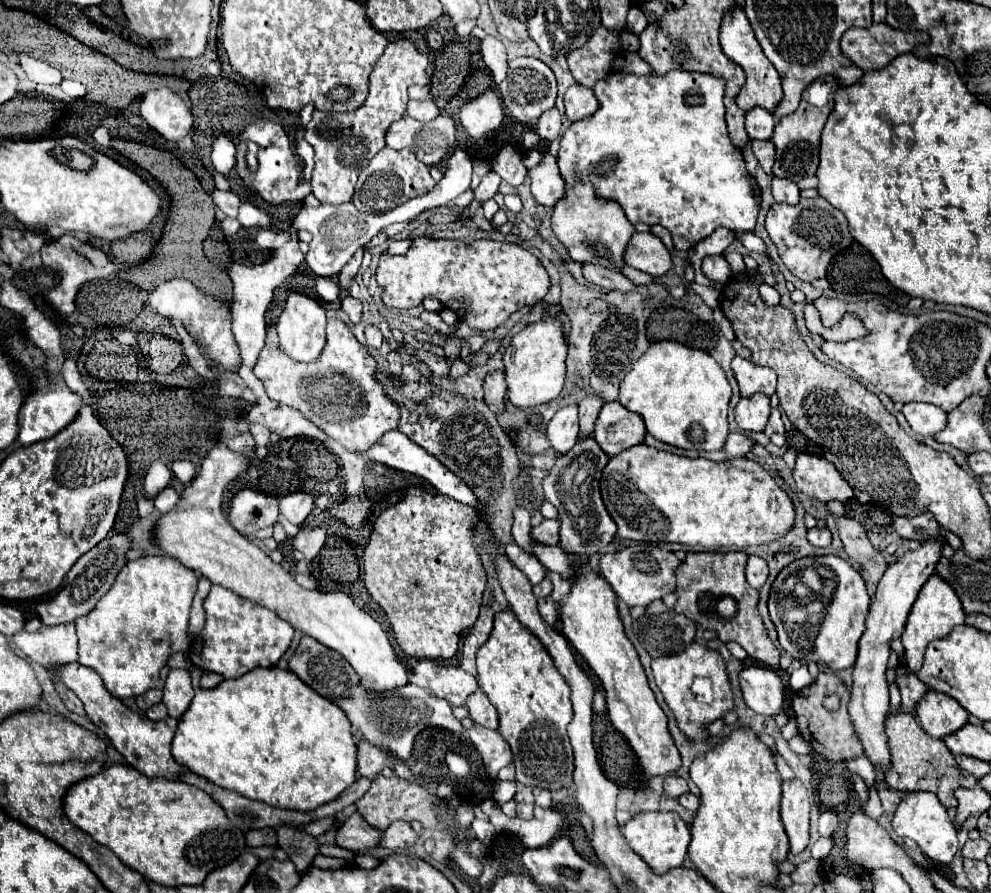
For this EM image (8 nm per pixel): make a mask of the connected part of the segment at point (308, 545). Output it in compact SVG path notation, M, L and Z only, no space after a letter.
M321 528L301 530L301 532L295 536L293 544L295 544L295 548L301 550L301 552L305 554L305 558L311 562L317 554L319 554L321 546L325 544L325 532L323 532Z

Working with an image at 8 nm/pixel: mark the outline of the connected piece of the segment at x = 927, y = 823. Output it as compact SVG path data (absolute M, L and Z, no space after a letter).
M933 792L905 794L895 816L893 816L893 832L901 840L905 840L905 838L915 840L919 844L919 848L923 850L923 854L933 862L949 864L953 860L955 852L959 850L957 834L955 834L955 828L951 824L949 816L947 816L947 810L941 806L939 798Z

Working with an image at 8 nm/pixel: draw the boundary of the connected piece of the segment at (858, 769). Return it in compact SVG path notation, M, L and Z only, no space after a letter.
M863 756L850 759L845 762L847 768L853 773L859 775L866 783L868 789L876 782L876 772L870 760Z

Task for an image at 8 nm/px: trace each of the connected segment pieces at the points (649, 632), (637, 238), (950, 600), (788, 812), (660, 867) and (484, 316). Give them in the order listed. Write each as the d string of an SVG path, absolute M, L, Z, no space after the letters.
M663 600L651 602L647 612L633 622L633 632L651 658L677 654L695 638L695 624L673 612Z
M635 232L625 250L627 266L633 266L651 276L663 276L671 268L669 250L651 232Z
M933 574L921 588L921 592L909 612L905 632L901 636L903 646L905 646L905 666L911 672L917 672L923 664L923 654L925 654L927 644L933 640L945 638L953 630L953 626L961 626L963 620L965 620L965 610L961 606L961 600L957 600L955 590L951 590L951 586L941 576Z
M799 780L783 782L781 820L789 836L789 854L803 852L810 843L809 792Z
M641 812L627 824L623 824L621 834L631 846L631 850L645 860L645 864L653 870L653 874L665 874L673 868L679 868L685 860L687 846L691 842L687 824L675 812Z
M415 238L411 248L403 256L391 256L389 252L381 254L377 268L377 282L383 286L383 302L387 308L413 308L425 296L437 296L445 306L457 310L461 320L465 320L471 328L485 332L487 328L497 328L505 322L513 312L527 304L537 304L549 290L549 274L529 250L519 244L495 242L495 240L477 240L469 246L457 240L433 240L433 238Z

